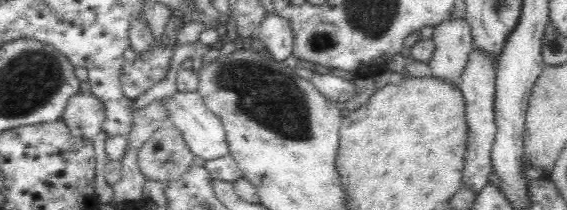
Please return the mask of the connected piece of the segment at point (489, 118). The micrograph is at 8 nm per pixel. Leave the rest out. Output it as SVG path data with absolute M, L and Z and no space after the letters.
M474 49L459 82L463 97L466 100L466 120L468 123L468 144L466 149L466 160L464 163L462 183L471 189L473 193L479 194L491 181L494 174L491 150L496 136L497 124L495 121L494 99L496 92L496 70L493 69L487 54L481 50Z

